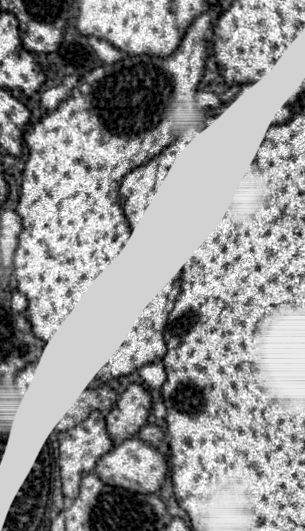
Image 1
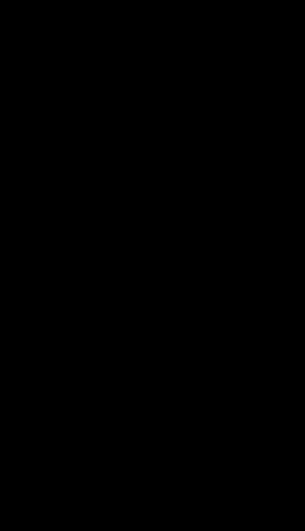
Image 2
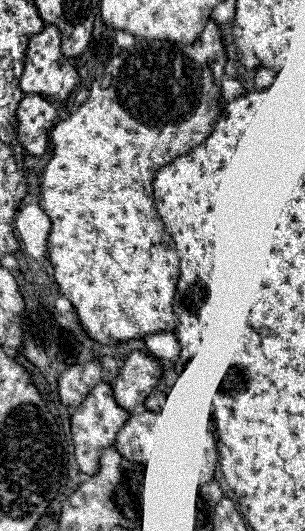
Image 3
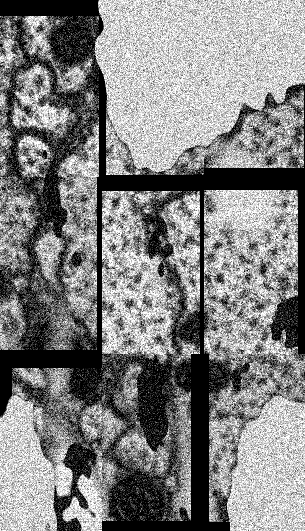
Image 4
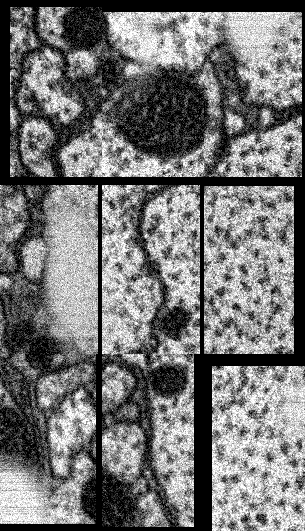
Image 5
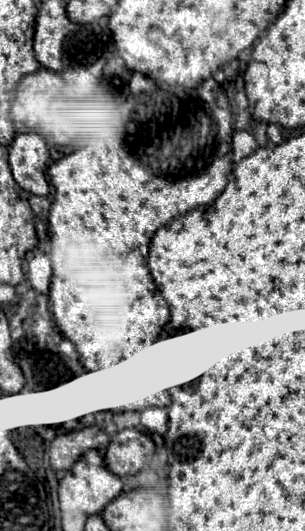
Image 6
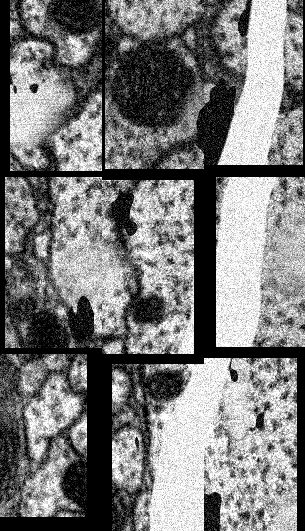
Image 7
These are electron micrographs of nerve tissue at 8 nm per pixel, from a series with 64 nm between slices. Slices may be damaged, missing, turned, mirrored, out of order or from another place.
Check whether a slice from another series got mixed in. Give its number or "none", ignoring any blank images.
none

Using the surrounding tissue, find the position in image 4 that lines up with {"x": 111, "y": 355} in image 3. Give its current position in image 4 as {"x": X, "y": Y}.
{"x": 109, "y": 367}

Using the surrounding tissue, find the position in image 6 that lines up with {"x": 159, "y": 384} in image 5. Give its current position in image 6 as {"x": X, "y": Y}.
{"x": 177, "y": 453}

